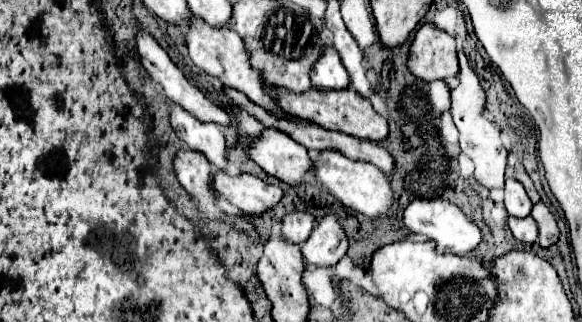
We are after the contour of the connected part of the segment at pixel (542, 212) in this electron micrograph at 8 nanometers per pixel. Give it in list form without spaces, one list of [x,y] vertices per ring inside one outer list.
[[[536,203],[534,209],[532,209],[532,217],[538,223],[538,231],[540,231],[538,243],[540,243],[540,247],[554,245],[560,237],[560,229],[558,229],[558,223],[556,223],[554,215],[550,213],[550,209],[544,203]]]

